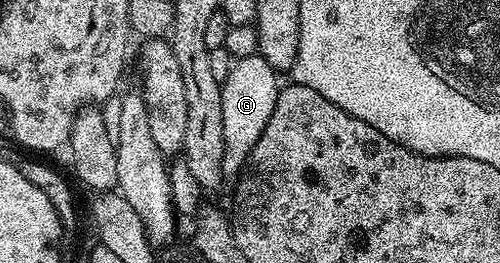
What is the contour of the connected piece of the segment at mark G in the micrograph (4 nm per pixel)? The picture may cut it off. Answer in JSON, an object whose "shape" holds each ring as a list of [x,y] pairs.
{"shape":[[[257,53],[244,56],[233,63],[227,78],[222,83],[222,108],[224,112],[224,164],[223,175],[237,175],[246,165],[246,158],[256,148],[256,140],[260,140],[260,132],[268,125],[272,117],[272,108],[276,108],[276,100],[280,89],[279,71],[274,70]]]}

